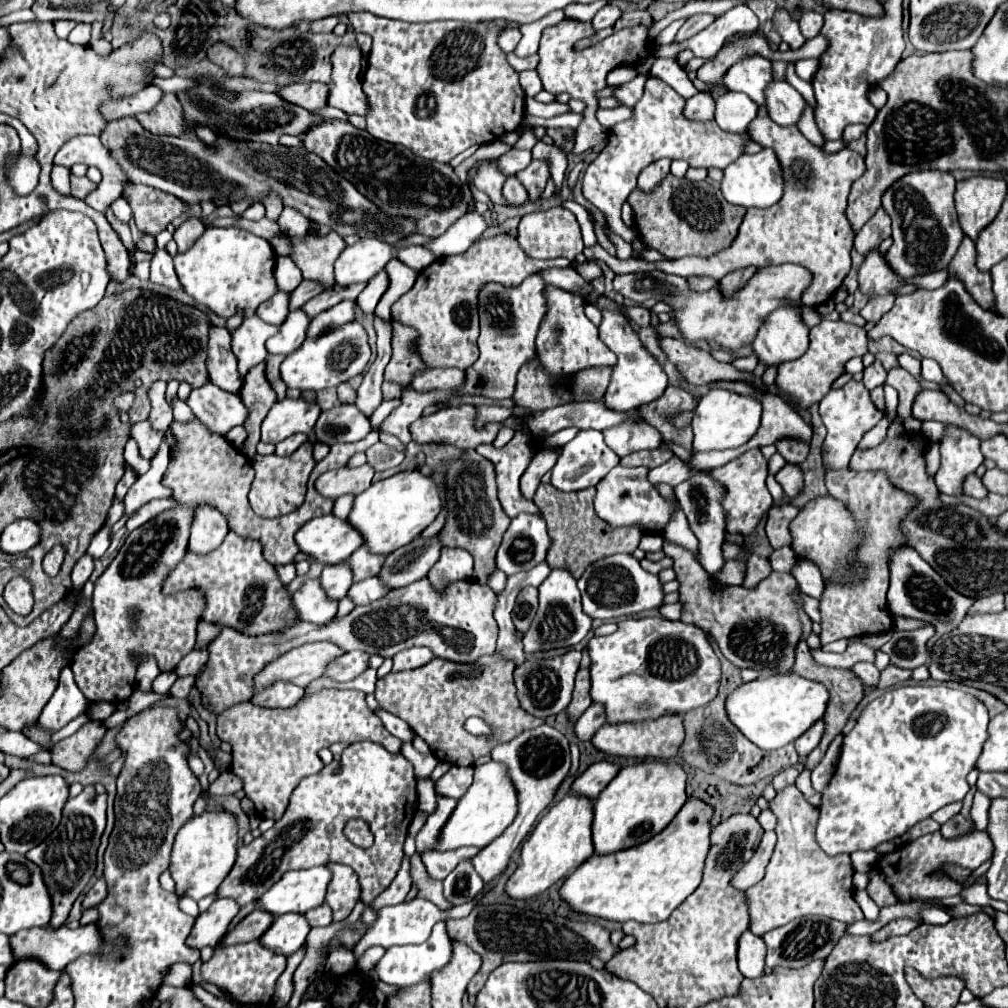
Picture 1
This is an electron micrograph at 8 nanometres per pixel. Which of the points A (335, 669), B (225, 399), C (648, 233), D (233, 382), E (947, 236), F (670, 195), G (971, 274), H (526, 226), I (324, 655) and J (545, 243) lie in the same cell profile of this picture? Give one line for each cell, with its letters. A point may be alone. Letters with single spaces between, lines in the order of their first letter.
A
B
C F
D
E
G
H J
I

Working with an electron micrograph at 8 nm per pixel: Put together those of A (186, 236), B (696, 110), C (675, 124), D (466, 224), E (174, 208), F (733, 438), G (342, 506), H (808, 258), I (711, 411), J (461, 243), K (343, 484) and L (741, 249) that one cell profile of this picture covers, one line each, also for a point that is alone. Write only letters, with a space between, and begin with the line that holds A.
A
B
C
D J
E
F I
G
H L
K

